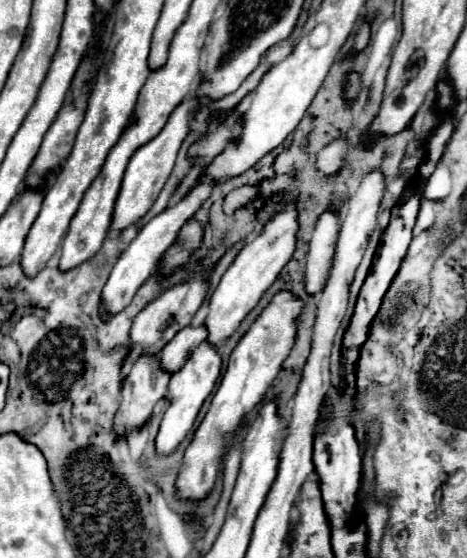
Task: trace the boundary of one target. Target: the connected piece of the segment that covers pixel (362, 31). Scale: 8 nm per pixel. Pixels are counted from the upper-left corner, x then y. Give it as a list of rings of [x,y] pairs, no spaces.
[[[361,23],[359,27],[357,27],[357,33],[353,35],[353,53],[357,53],[357,51],[361,51],[361,49],[365,49],[365,45],[369,43],[369,23]]]

